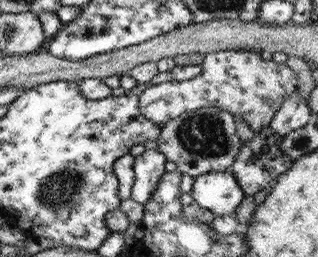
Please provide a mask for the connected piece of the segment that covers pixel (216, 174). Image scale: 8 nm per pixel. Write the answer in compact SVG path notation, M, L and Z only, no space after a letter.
M211 171L194 177L190 195L198 207L211 211L213 217L234 215L235 211L237 211L237 207L239 207L239 203L242 203L243 196L245 196L235 181L234 175L229 171Z

